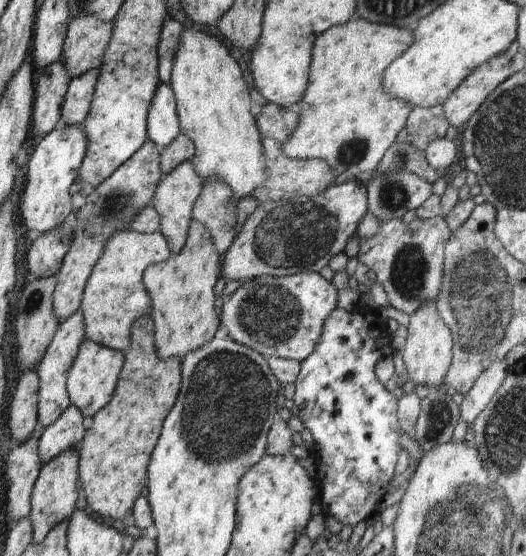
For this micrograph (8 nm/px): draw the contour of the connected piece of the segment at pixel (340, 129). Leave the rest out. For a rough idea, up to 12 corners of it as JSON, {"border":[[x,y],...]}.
{"border":[[357,19],[317,35],[292,159],[375,171],[413,105],[384,70],[411,30]]}

